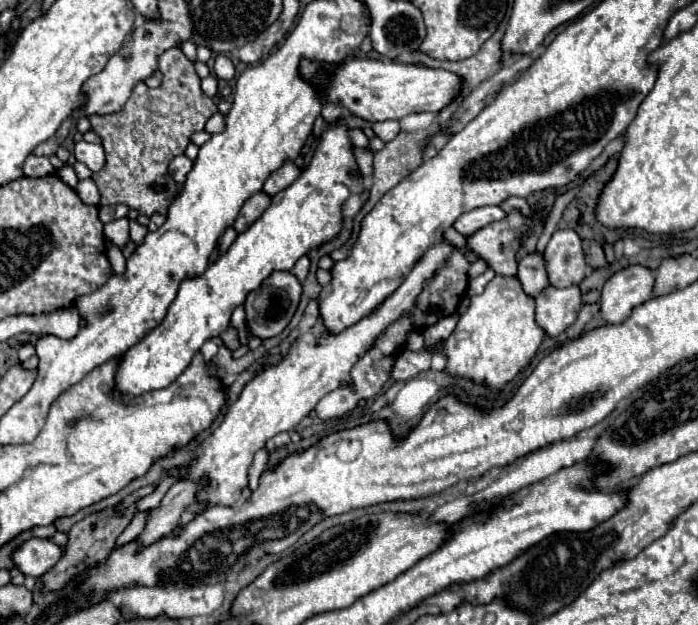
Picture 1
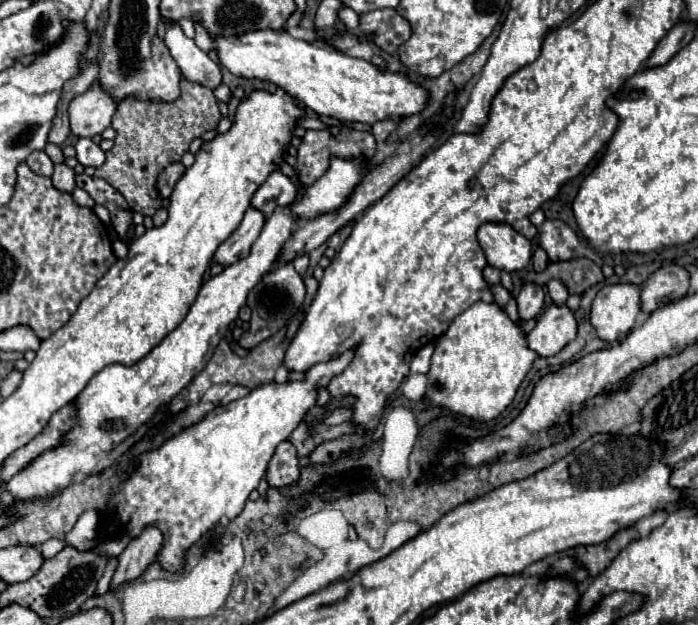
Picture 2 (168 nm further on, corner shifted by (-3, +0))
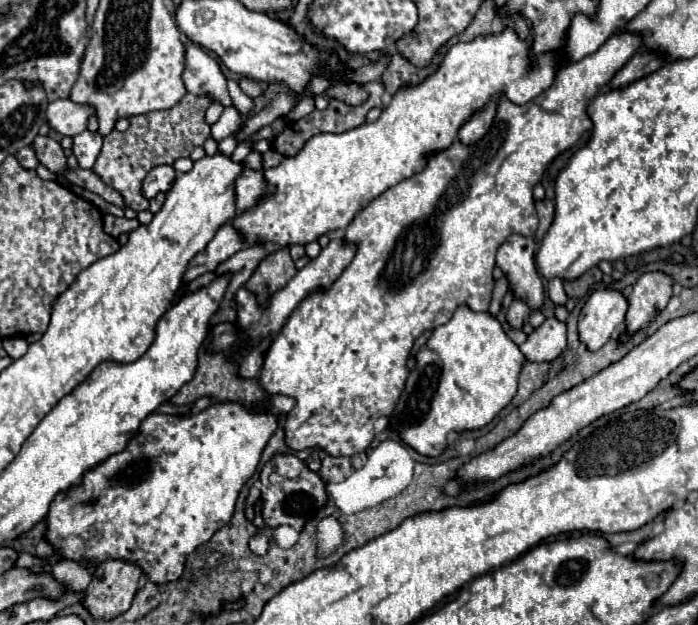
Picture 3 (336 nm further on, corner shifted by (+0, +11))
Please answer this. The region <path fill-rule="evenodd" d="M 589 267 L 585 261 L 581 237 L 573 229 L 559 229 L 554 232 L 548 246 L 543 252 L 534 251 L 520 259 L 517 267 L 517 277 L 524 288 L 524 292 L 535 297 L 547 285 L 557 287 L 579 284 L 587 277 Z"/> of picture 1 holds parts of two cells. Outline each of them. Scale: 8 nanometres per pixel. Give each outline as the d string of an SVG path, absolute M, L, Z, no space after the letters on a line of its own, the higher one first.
M557 228L543 254L549 285L561 288L579 284L587 277L589 267L585 261L582 240L573 229Z
M534 251L520 259L517 277L524 292L535 297L549 284L546 258L543 252Z

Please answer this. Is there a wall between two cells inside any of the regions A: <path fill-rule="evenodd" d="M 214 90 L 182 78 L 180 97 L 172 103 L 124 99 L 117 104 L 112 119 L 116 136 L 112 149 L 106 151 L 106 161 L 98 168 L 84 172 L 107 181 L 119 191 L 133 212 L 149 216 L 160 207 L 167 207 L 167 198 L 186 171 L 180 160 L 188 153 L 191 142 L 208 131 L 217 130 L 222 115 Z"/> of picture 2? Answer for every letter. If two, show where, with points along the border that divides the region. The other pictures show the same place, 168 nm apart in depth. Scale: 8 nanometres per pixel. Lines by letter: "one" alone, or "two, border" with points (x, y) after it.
A: two, border (179, 162), (170, 163), (156, 178), (154, 187), (158, 194), (166, 199)

